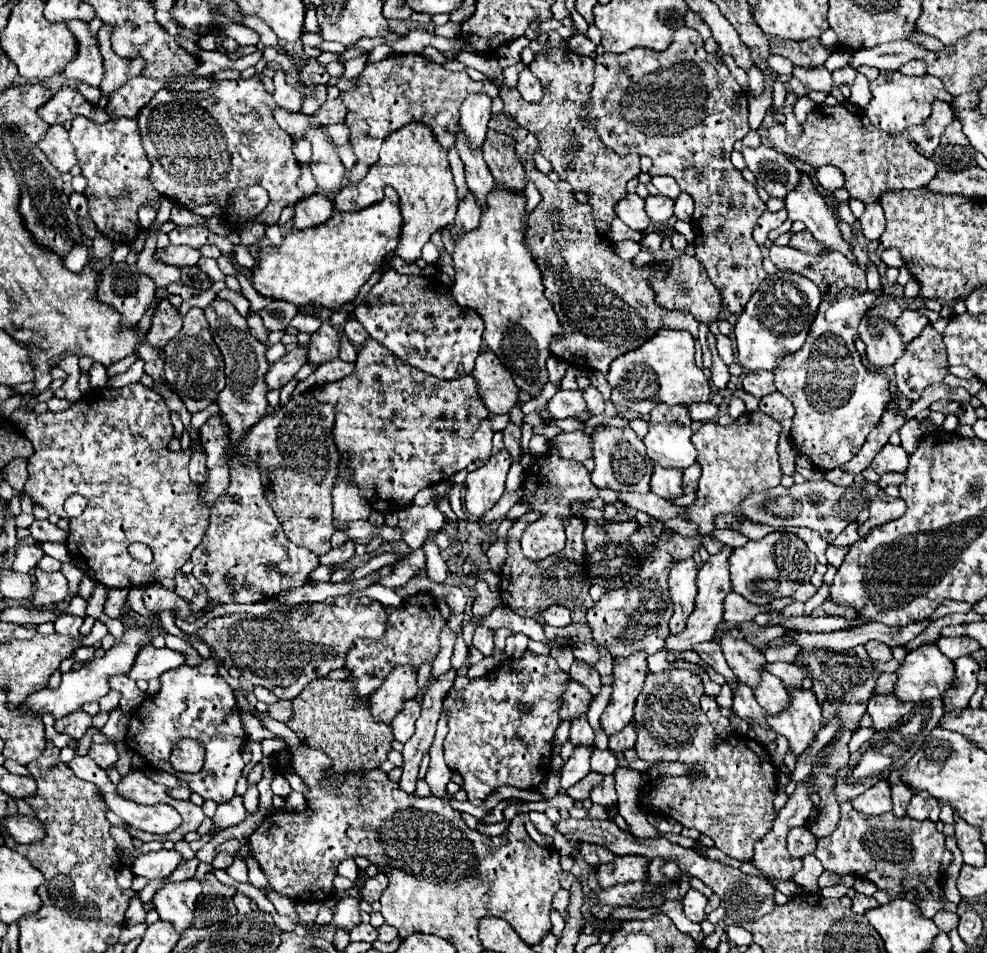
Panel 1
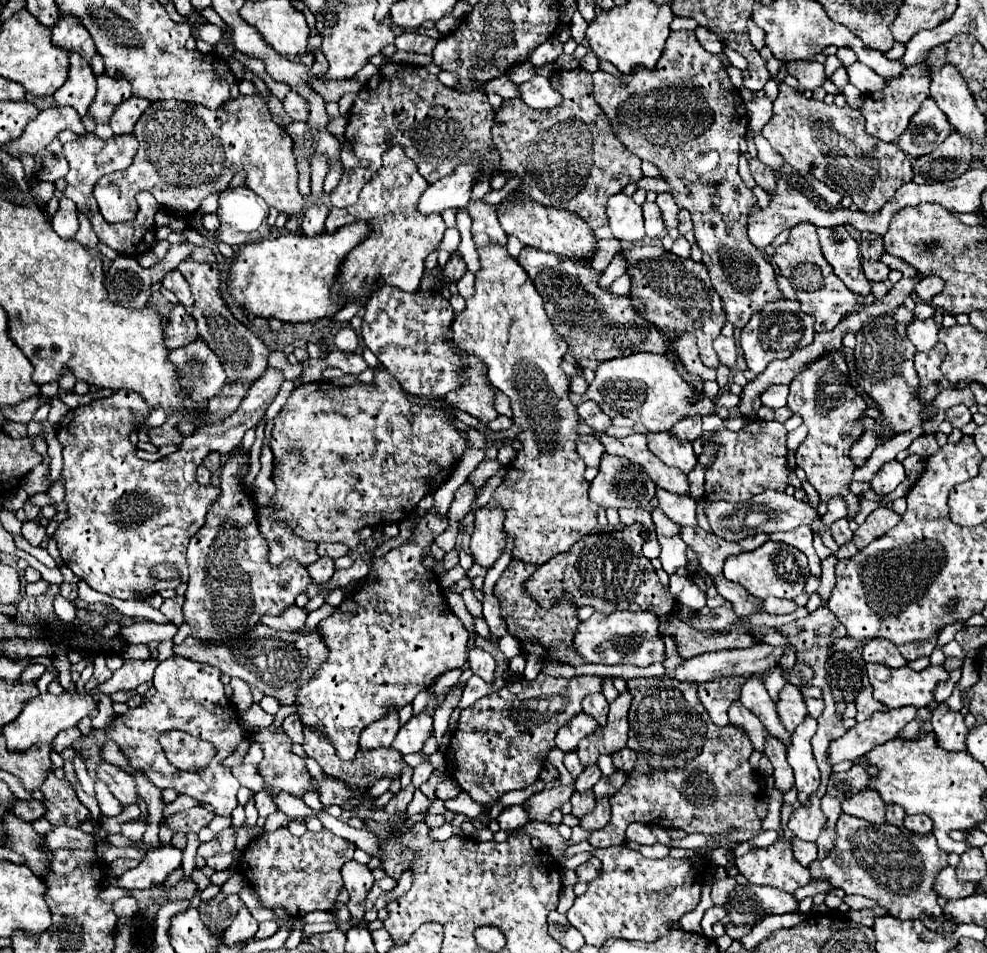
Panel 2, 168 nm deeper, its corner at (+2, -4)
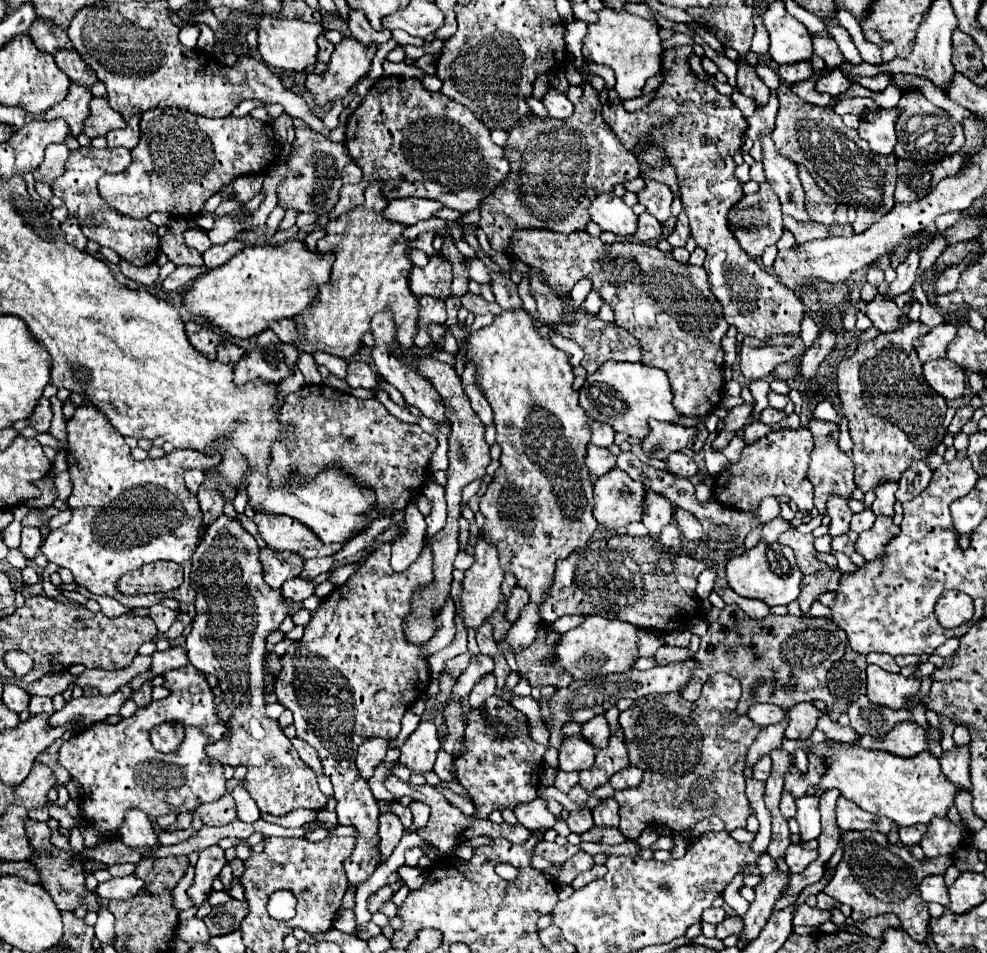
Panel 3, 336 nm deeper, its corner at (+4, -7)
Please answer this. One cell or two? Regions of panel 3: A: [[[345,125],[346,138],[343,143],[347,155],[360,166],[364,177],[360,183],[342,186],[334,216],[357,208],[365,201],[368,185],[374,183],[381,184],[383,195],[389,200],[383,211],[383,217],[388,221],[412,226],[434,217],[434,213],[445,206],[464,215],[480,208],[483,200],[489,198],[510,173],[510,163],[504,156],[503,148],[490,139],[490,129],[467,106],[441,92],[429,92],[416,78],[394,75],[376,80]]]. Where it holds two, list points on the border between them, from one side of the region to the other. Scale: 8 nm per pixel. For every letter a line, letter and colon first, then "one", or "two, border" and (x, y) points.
A: two, border (389, 200), (397, 197), (415, 196), (438, 200), (444, 206)

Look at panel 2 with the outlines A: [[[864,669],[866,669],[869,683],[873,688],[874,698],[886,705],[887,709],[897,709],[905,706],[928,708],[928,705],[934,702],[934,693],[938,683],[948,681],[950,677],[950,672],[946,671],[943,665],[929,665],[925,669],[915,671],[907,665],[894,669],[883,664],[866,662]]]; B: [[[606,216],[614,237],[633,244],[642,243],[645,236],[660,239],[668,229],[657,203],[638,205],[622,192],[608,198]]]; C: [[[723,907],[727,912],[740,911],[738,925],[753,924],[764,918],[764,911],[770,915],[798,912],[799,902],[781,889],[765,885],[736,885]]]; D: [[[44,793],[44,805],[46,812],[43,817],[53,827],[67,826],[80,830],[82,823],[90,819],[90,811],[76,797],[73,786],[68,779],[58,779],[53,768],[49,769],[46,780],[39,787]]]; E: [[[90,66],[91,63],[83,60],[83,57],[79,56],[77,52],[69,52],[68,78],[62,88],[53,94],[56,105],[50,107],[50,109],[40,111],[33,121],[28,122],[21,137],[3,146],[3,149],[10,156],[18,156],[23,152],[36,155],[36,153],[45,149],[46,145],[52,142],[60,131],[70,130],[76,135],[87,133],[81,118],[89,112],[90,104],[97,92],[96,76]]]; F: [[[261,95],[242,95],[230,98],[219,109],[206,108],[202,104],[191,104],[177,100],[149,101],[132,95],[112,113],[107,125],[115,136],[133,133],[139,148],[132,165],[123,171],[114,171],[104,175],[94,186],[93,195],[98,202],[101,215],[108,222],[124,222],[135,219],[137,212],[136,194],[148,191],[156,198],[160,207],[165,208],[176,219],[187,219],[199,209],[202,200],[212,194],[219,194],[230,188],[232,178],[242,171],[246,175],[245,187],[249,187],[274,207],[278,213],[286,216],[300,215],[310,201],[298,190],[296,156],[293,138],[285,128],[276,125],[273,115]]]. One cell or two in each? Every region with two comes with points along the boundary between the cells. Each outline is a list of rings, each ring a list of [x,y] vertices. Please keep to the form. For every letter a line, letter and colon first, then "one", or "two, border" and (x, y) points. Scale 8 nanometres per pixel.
A: one
B: two, border (641, 205), (643, 220), (646, 235)
C: one
D: one
E: two, border (56, 105), (70, 106), (80, 118)
F: two, border (151, 102), (135, 121), (132, 129), (133, 132)

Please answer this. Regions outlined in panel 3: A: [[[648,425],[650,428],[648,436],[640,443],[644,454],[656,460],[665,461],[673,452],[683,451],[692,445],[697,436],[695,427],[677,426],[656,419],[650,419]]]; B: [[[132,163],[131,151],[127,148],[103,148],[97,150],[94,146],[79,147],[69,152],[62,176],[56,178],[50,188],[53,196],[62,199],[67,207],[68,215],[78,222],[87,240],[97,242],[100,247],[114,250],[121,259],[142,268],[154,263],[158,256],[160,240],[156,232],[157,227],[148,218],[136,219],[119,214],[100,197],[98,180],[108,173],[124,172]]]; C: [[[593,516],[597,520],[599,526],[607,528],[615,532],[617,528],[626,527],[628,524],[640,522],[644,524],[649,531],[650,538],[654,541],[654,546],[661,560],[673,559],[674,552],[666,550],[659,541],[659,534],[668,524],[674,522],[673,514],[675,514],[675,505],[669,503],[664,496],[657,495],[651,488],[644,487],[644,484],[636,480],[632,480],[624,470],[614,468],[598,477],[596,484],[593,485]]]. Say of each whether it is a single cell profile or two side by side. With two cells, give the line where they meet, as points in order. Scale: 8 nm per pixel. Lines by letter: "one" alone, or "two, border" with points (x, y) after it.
A: one
B: one
C: two, border (647, 489), (640, 508), (642, 520)

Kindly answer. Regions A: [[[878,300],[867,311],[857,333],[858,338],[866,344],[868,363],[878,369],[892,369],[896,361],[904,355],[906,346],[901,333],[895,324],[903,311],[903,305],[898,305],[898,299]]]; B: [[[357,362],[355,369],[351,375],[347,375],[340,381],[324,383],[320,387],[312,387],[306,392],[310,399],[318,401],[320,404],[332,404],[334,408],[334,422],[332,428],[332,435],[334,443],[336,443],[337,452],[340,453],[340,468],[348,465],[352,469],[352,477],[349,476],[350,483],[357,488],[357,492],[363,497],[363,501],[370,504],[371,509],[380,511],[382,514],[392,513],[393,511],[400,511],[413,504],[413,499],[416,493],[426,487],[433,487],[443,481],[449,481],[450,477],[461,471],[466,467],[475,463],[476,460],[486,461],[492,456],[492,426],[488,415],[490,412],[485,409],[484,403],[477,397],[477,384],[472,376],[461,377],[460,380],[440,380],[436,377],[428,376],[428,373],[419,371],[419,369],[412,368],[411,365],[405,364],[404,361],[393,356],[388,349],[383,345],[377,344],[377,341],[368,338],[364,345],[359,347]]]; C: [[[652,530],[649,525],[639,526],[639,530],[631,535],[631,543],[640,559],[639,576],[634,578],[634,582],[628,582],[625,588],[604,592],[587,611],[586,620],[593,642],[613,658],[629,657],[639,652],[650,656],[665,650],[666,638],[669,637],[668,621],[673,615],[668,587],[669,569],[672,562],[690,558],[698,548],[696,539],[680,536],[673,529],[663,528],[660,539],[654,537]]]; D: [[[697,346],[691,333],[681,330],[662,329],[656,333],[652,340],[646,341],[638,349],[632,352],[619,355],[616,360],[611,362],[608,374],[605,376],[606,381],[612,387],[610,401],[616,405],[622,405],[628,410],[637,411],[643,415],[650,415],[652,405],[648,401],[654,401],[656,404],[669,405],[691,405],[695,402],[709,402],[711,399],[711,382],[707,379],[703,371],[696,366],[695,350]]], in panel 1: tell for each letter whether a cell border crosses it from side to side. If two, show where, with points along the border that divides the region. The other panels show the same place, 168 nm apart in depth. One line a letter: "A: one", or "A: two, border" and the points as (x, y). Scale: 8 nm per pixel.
A: one
B: one
C: one
D: one

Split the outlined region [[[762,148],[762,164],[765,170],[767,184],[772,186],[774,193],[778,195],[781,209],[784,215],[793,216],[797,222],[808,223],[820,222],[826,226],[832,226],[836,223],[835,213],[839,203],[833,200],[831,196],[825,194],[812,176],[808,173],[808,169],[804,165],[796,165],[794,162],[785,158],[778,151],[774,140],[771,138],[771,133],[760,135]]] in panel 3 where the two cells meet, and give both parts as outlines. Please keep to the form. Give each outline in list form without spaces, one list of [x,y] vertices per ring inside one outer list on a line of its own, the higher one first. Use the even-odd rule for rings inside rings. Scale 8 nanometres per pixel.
[[[771,133],[760,135],[762,164],[767,184],[778,195],[784,215],[793,216],[797,222],[810,222],[805,205],[805,192],[798,178],[797,165],[778,151]]]
[[[797,165],[797,170],[798,178],[805,192],[805,205],[807,205],[810,220],[826,226],[837,224],[834,212],[836,212],[839,203],[821,190],[804,165]]]

